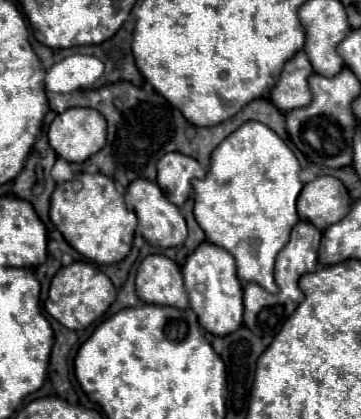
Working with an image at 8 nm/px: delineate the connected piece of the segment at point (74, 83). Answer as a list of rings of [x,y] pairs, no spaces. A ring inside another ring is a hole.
[[[74,54],[54,64],[46,72],[46,90],[50,92],[74,92],[92,86],[104,72],[102,60],[96,56]]]

